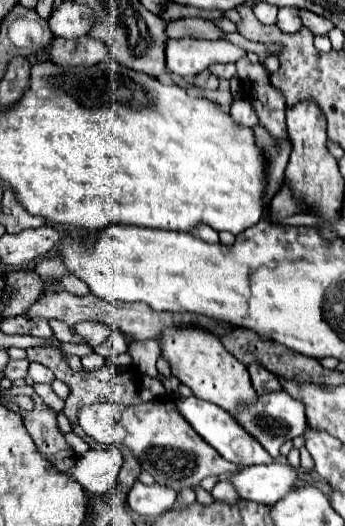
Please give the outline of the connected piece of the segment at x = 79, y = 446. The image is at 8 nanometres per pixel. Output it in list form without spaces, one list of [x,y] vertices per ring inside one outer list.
[[[73,432],[65,434],[65,440],[67,440],[67,444],[73,448],[73,452],[75,452],[77,456],[83,456],[83,454],[89,450],[87,442],[83,442],[83,440],[81,440],[77,434],[73,434]]]

